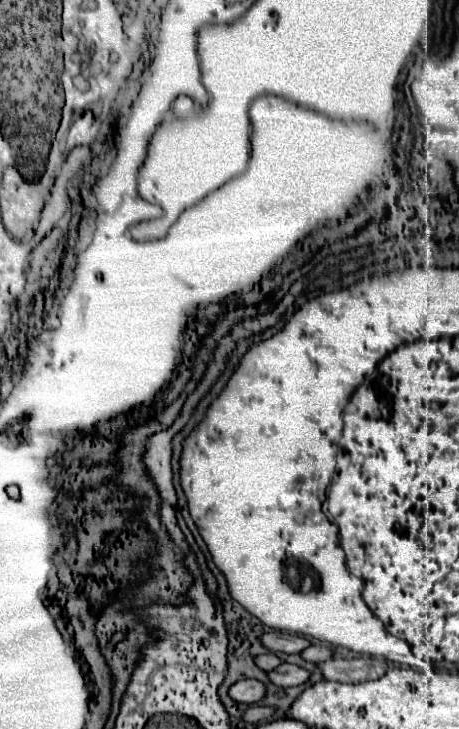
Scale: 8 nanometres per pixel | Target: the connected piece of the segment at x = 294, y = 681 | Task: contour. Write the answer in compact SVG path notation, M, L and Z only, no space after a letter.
M281 664L279 668L269 672L269 678L273 684L281 686L281 688L289 688L289 686L299 686L305 684L309 680L309 672L297 664Z

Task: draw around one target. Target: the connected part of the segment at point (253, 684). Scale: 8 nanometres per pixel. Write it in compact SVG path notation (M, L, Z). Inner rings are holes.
M241 680L241 682L237 682L237 684L231 686L229 694L231 694L231 698L237 700L237 702L257 704L259 700L265 698L267 688L265 688L265 684L259 682L259 680Z

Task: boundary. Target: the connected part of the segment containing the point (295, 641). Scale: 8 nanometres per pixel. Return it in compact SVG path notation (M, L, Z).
M267 632L261 636L261 642L271 652L287 652L287 654L301 654L305 648L311 646L309 640L287 632Z

